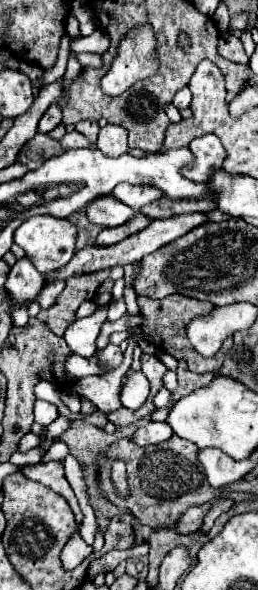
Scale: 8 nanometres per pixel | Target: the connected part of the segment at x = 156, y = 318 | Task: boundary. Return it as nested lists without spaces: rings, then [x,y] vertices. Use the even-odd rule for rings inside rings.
[[[170,295],[166,299],[162,299],[162,301],[152,301],[152,299],[146,299],[146,297],[138,297],[138,307],[140,307],[140,313],[144,317],[144,333],[156,345],[158,351],[170,353],[176,359],[180,359],[180,355],[182,355],[186,359],[186,363],[188,363],[188,369],[194,371],[194,373],[218,373],[218,369],[222,367],[222,359],[224,359],[226,351],[230,351],[230,339],[224,341],[224,345],[220,347],[220,351],[214,357],[206,359],[206,357],[196,353],[196,349],[190,345],[188,337],[184,335],[186,333],[186,325],[192,319],[208,315],[214,309],[212,303],[196,301],[196,299],[190,299],[190,297],[184,297],[184,295]]]

